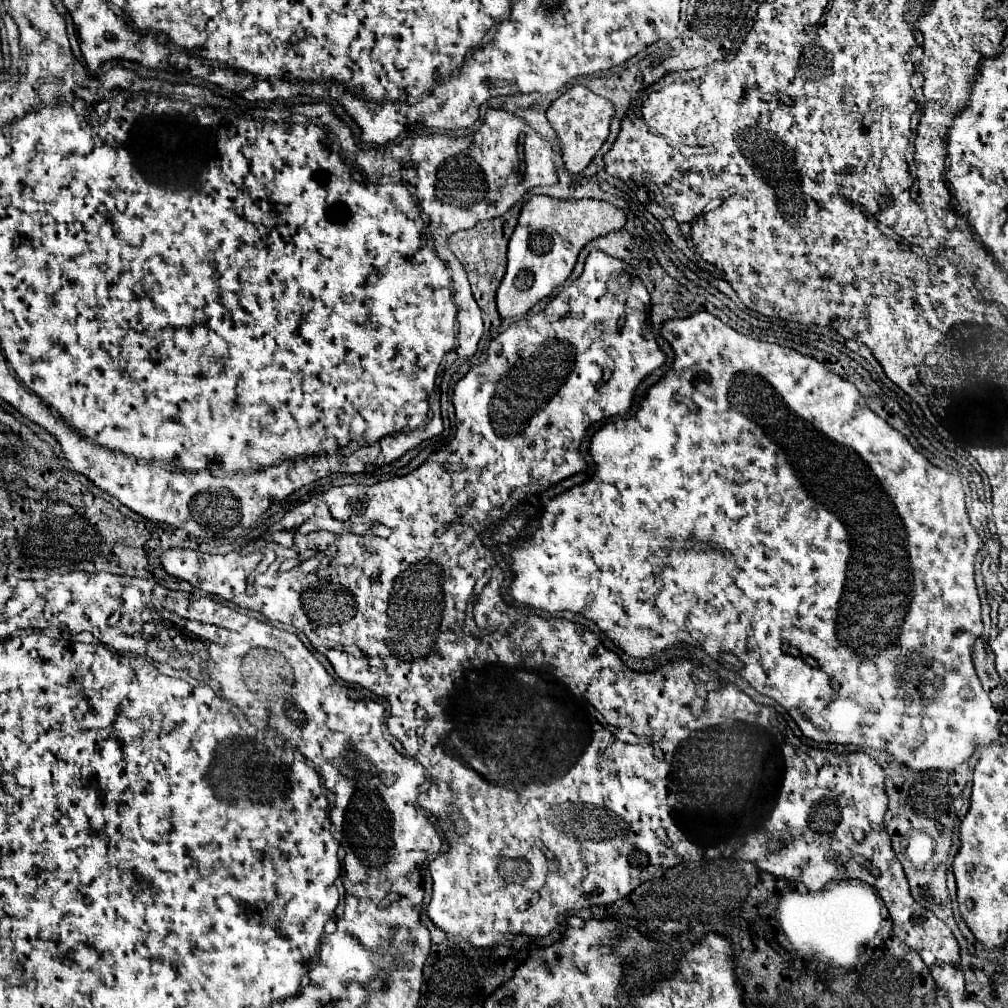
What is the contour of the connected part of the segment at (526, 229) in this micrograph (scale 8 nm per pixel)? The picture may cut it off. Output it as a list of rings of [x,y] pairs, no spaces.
[[[532,196],[522,206],[518,226],[508,242],[508,270],[496,294],[500,316],[526,314],[572,274],[580,250],[590,240],[620,230],[624,224],[626,212],[604,200],[584,198],[564,202],[550,196]]]

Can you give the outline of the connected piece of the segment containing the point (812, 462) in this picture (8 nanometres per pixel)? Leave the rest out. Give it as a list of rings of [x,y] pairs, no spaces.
[[[698,312],[692,314],[690,318],[684,320],[670,320],[662,324],[662,336],[672,344],[674,348],[674,364],[672,370],[658,382],[654,384],[646,398],[642,400],[640,410],[634,414],[634,418],[618,418],[614,422],[604,424],[592,438],[590,442],[590,454],[596,460],[596,474],[584,482],[582,486],[570,488],[568,492],[556,496],[554,500],[550,500],[546,504],[539,516],[539,530],[521,541],[512,544],[510,553],[510,568],[514,572],[514,582],[512,582],[512,598],[524,606],[532,606],[538,610],[546,610],[550,614],[554,612],[576,612],[582,614],[590,620],[594,620],[598,624],[600,630],[604,630],[608,634],[608,638],[620,646],[628,656],[634,658],[648,658],[658,650],[670,648],[670,646],[678,646],[682,642],[688,644],[700,644],[710,656],[716,656],[716,652],[720,650],[728,650],[732,654],[736,654],[738,658],[742,658],[745,666],[751,666],[751,670],[742,670],[740,674],[750,682],[750,686],[754,686],[760,694],[770,696],[772,700],[776,700],[778,704],[782,704],[788,714],[794,718],[794,722],[800,726],[802,734],[806,738],[812,738],[816,742],[834,742],[834,744],[854,744],[854,746],[866,746],[866,748],[878,748],[878,750],[886,750],[890,752],[900,764],[912,768],[912,770],[952,770],[954,766],[966,762],[972,754],[974,748],[980,751],[980,746],[976,744],[980,742],[992,742],[998,740],[1000,735],[1000,716],[994,710],[988,694],[984,692],[976,672],[974,672],[974,664],[972,664],[972,646],[976,642],[976,638],[982,634],[982,614],[980,614],[980,598],[976,592],[976,582],[974,582],[974,556],[980,548],[980,534],[976,532],[976,528],[970,524],[966,508],[964,508],[964,490],[960,484],[960,478],[948,470],[942,470],[934,464],[930,464],[920,452],[916,452],[912,448],[912,444],[898,432],[894,430],[886,420],[882,420],[878,414],[874,414],[862,394],[858,392],[858,388],[840,378],[838,374],[834,374],[830,368],[826,368],[822,362],[818,362],[812,356],[800,354],[792,348],[784,348],[778,344],[768,344],[768,342],[760,342],[754,340],[750,336],[744,336],[740,332],[736,332],[734,328],[722,324],[716,316],[708,314],[708,312]]]

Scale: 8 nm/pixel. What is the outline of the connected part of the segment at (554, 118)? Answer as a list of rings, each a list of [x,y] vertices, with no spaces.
[[[582,84],[572,86],[570,90],[566,90],[560,98],[556,98],[552,102],[552,106],[546,110],[546,118],[560,138],[562,158],[564,158],[568,172],[580,174],[592,162],[592,158],[596,156],[596,152],[608,138],[608,128],[610,128],[612,116],[614,116],[614,104],[610,100],[594,94],[592,90],[588,90]]]

